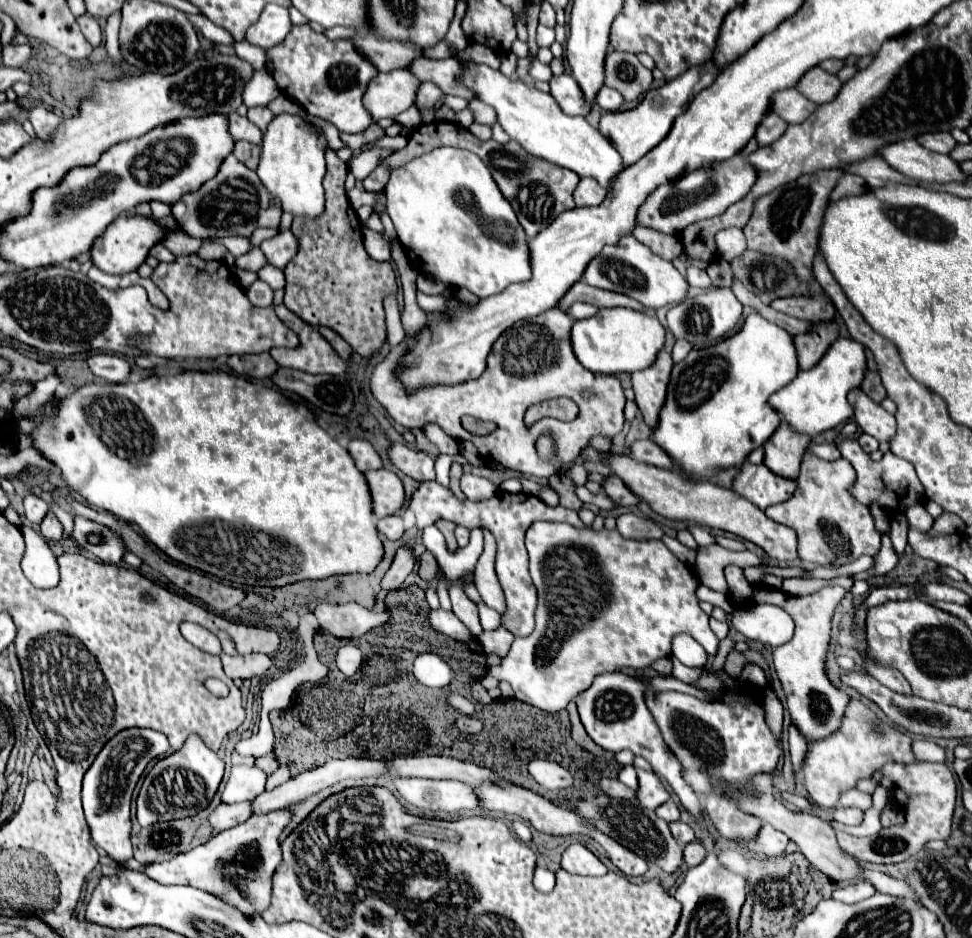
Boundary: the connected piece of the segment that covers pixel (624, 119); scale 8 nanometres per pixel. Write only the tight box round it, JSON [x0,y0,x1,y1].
[598,61,720,167]

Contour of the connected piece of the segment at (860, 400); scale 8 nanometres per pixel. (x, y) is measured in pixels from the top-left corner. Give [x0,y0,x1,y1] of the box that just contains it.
[848,387,896,441]

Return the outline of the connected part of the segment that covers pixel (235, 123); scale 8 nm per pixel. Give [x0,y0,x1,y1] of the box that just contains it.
[228,113,262,143]

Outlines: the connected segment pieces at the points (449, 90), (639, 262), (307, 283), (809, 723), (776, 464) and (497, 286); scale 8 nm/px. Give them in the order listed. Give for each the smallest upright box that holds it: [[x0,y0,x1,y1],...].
[[406,57,474,101],[582,235,690,311],[284,147,398,357],[724,565,848,741],[764,423,810,479],[384,147,532,299]]

